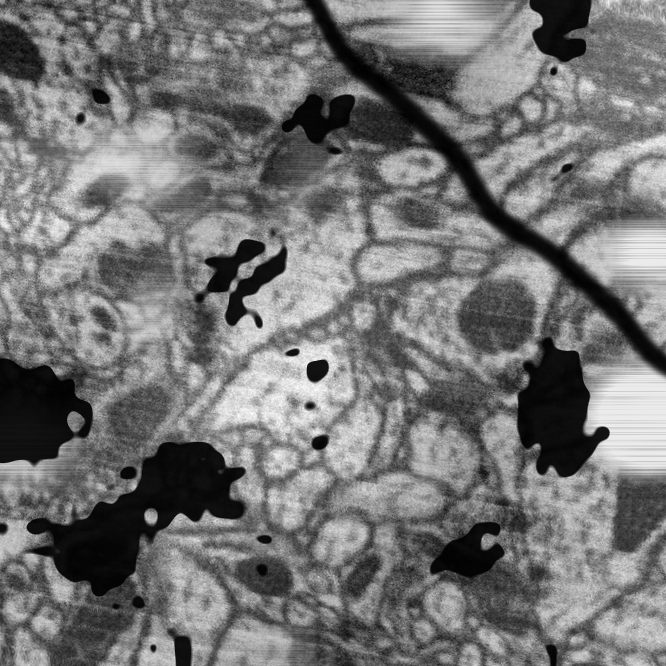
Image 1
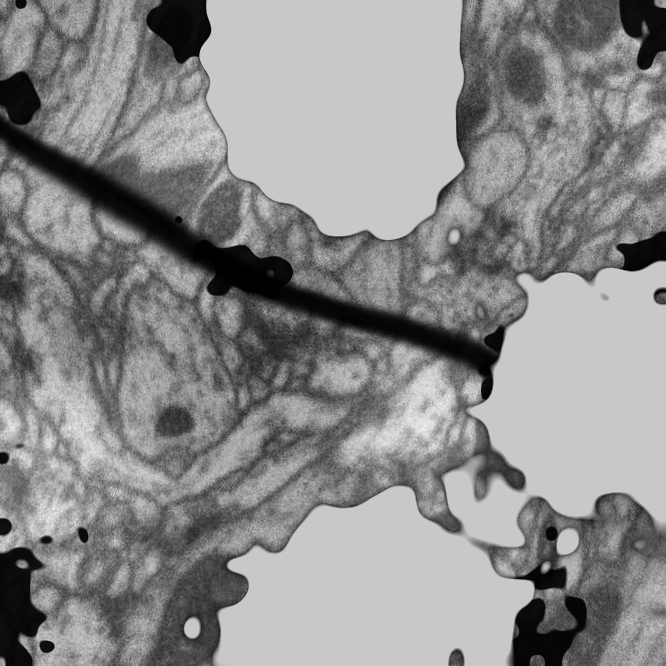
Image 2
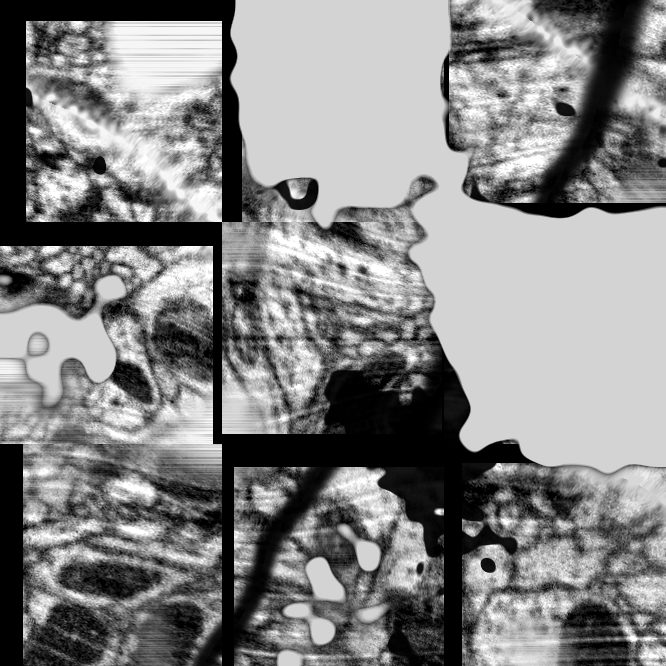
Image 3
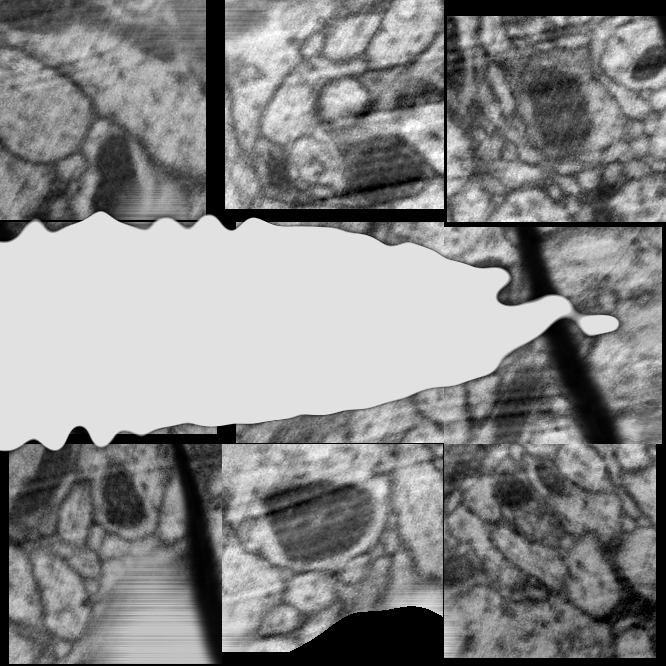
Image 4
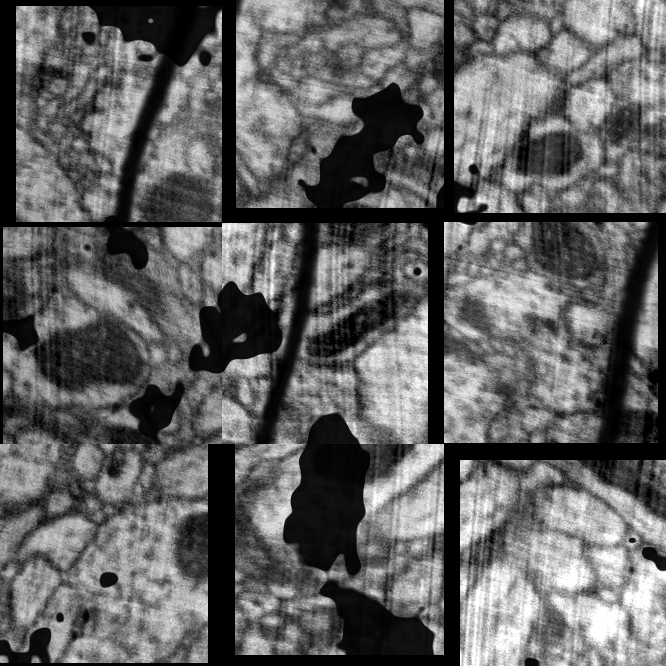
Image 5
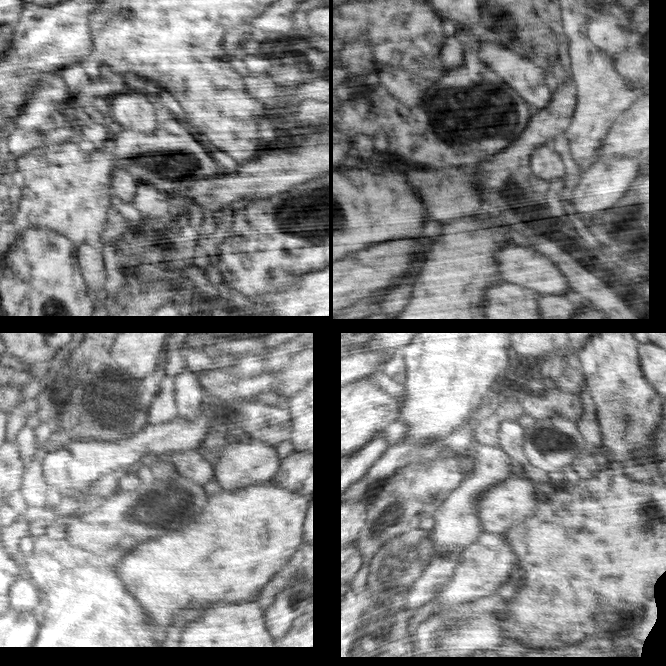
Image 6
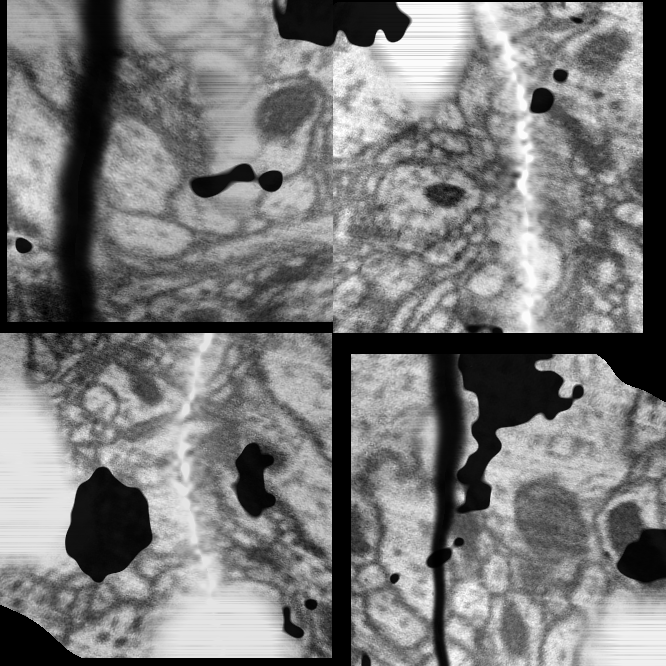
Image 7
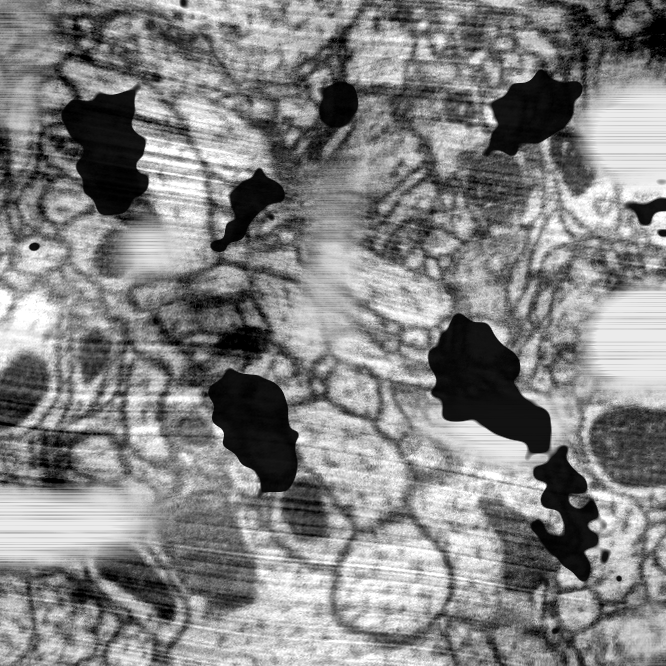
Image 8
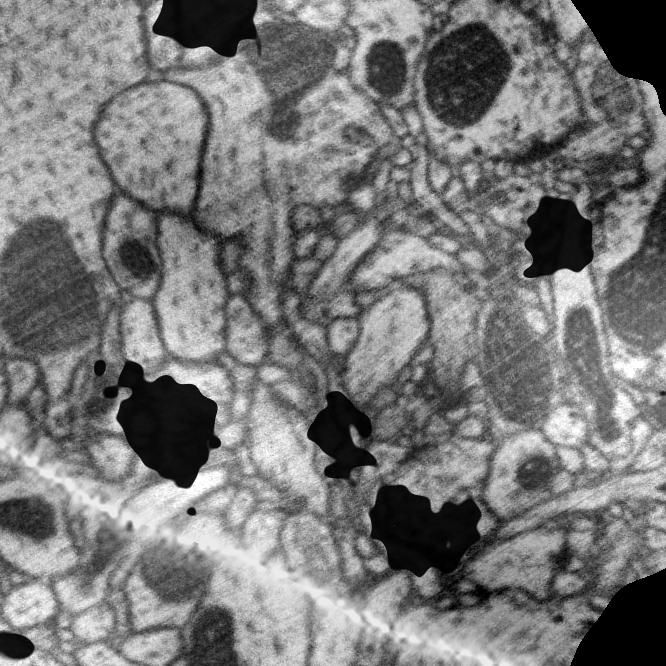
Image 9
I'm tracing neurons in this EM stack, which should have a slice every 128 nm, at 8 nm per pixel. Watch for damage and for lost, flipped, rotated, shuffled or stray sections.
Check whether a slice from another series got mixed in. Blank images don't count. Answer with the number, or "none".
2

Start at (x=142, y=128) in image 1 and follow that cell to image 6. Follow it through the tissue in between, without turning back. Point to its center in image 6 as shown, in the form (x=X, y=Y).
(x=133, y=113)

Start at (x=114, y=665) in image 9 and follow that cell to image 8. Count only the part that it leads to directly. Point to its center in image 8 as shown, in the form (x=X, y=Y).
(x=23, y=128)

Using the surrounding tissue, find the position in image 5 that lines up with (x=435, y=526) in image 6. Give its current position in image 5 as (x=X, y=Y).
(x=26, y=568)

